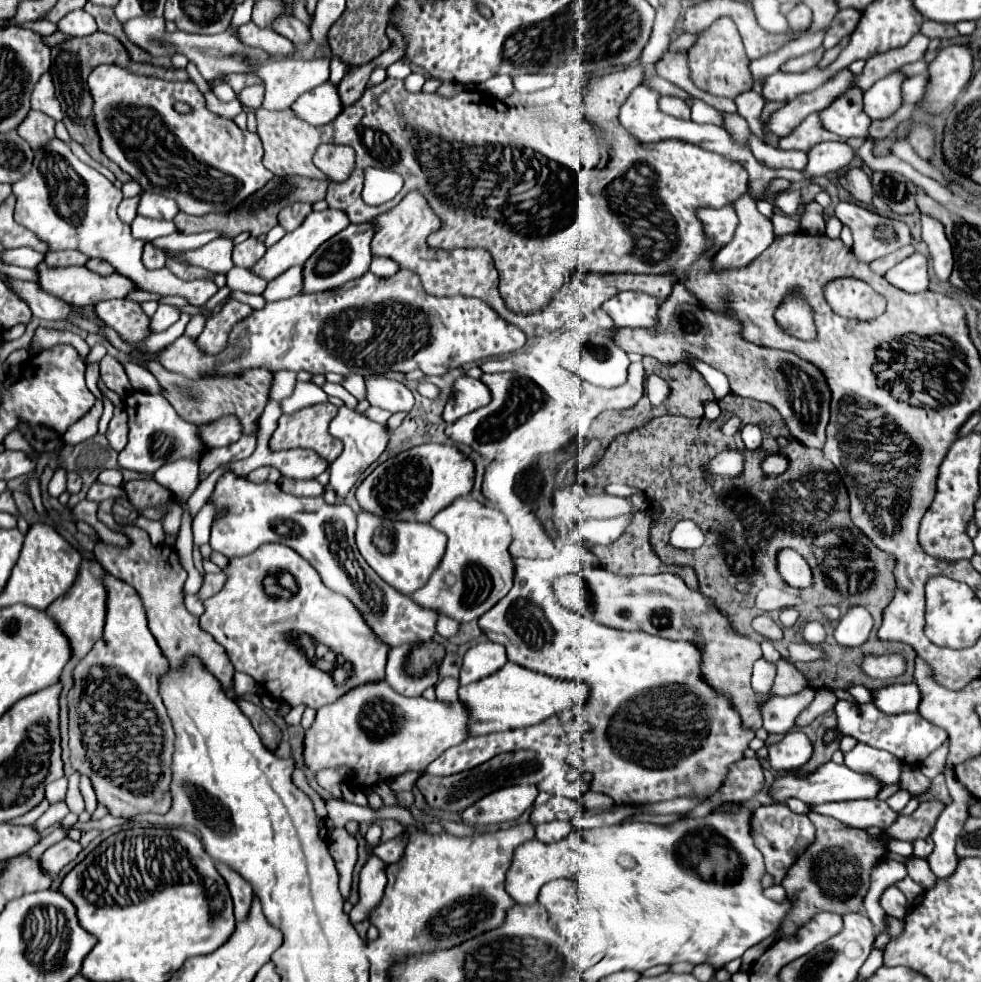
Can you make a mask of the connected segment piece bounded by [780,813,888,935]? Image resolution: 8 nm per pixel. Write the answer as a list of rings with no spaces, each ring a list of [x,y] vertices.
[[[808,813],[808,819],[816,827],[816,839],[796,859],[782,881],[782,887],[792,903],[780,923],[782,935],[794,935],[794,927],[802,927],[820,911],[830,911],[836,915],[862,911],[862,901],[870,887],[872,867],[882,861],[888,851],[888,843],[884,839],[872,839],[862,829],[842,827],[838,821],[814,813]]]

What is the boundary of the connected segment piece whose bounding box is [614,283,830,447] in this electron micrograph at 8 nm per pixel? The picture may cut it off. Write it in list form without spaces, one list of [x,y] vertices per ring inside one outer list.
[[[684,283],[674,285],[674,291],[662,303],[662,311],[658,317],[660,317],[660,323],[654,329],[654,333],[648,333],[642,329],[620,327],[620,329],[614,329],[614,341],[628,353],[650,355],[650,357],[658,359],[660,363],[676,363],[676,361],[682,361],[682,355],[690,353],[690,355],[702,359],[704,363],[712,365],[714,369],[722,371],[728,377],[730,391],[734,395],[774,405],[778,409],[778,413],[782,415],[790,435],[794,439],[798,439],[802,445],[806,445],[806,447],[822,447],[824,445],[824,439],[826,439],[824,429],[826,429],[828,417],[830,417],[830,387],[826,383],[826,377],[822,375],[822,371],[816,365],[800,359],[796,353],[790,353],[790,351],[780,351],[780,349],[770,349],[770,347],[760,347],[760,345],[748,343],[742,337],[742,325],[738,323],[738,319],[734,319],[732,315],[724,315],[724,313],[712,311],[712,309],[706,309],[684,287]]]

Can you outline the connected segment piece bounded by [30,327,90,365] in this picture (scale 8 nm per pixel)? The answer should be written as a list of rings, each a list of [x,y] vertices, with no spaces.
[[[38,327],[36,329],[36,337],[34,343],[30,345],[30,349],[52,349],[54,345],[70,345],[78,351],[80,359],[88,365],[88,355],[90,355],[90,347],[86,345],[86,341],[70,331],[54,331],[54,329],[44,329]]]

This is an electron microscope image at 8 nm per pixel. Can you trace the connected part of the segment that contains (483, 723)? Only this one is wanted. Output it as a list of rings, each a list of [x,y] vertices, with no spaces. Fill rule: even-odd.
[[[506,663],[500,671],[478,683],[458,689],[460,701],[466,703],[470,711],[470,735],[488,735],[542,723],[566,707],[582,707],[590,693],[590,687],[582,681],[554,679],[526,667],[518,667],[516,663]]]

